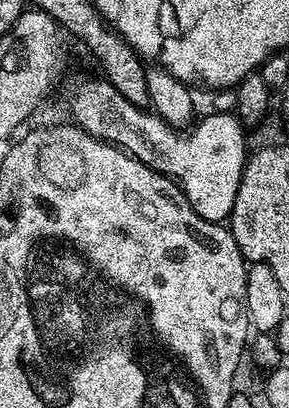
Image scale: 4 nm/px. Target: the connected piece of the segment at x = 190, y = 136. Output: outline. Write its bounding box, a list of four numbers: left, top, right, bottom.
[93,85,248,223]

